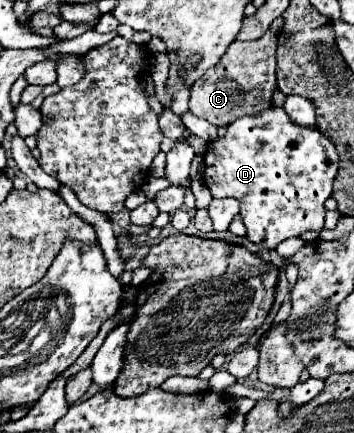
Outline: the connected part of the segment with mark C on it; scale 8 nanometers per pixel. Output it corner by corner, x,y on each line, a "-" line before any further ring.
265,32
265,36
253,42
235,40
221,62
209,68
193,86
189,110
203,120
209,120
213,126
229,126
239,116
253,116
271,108
271,98
277,88
275,78
275,48
277,34

